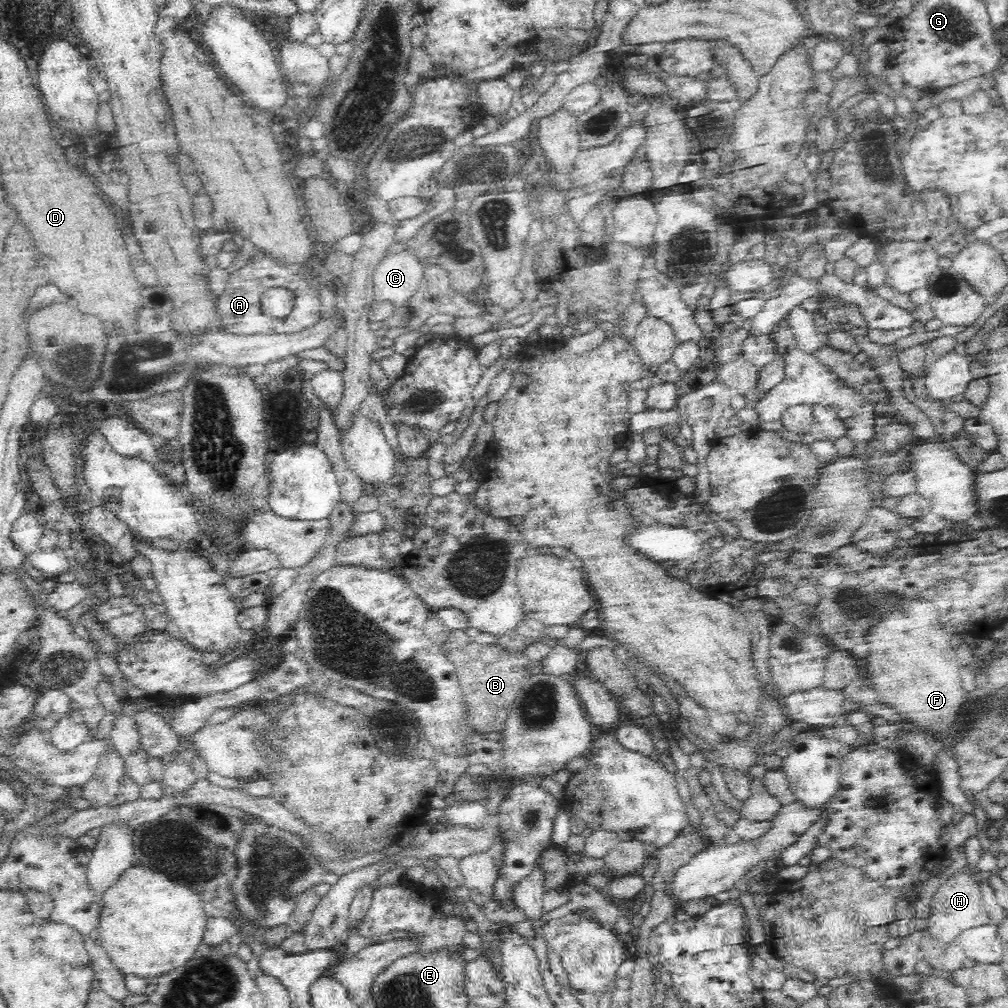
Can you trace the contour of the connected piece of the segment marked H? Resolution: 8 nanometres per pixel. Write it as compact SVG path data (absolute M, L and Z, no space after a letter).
M958 871L941 883L931 898L933 910L927 918L927 928L924 932L931 937L950 944L955 943L958 936L966 930L990 924L990 914L984 908L984 900L982 899L984 894L980 890L981 882L979 881L972 874Z

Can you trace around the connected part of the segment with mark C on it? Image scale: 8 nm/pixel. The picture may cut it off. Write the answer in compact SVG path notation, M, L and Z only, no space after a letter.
M411 251L388 253L373 273L375 299L407 307L419 290L425 265Z

